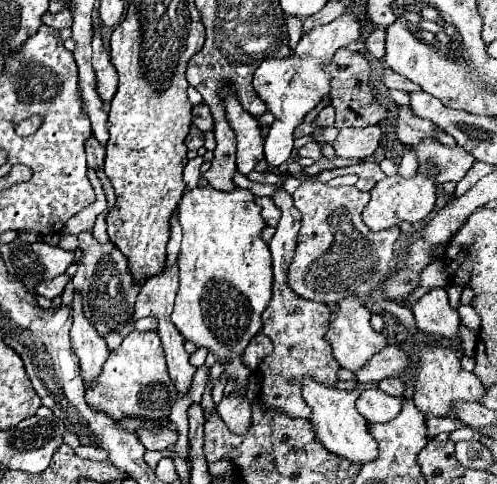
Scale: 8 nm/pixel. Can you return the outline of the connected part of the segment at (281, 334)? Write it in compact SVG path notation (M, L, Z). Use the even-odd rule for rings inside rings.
M285 190L277 192L273 200L283 214L281 214L277 232L269 242L271 256L273 256L273 294L271 294L269 306L263 312L263 334L269 336L269 340L273 342L273 352L259 366L259 372L263 376L259 398L263 404L277 408L279 412L285 412L297 418L309 418L309 406L301 400L301 380L305 376L313 376L321 384L327 384L327 386L333 386L337 382L339 364L333 358L329 344L325 344L323 340L329 328L331 312L325 304L301 300L289 288L289 284L285 284L285 274L289 268L289 260L293 258L295 240L301 226L301 214L293 206L293 198Z

